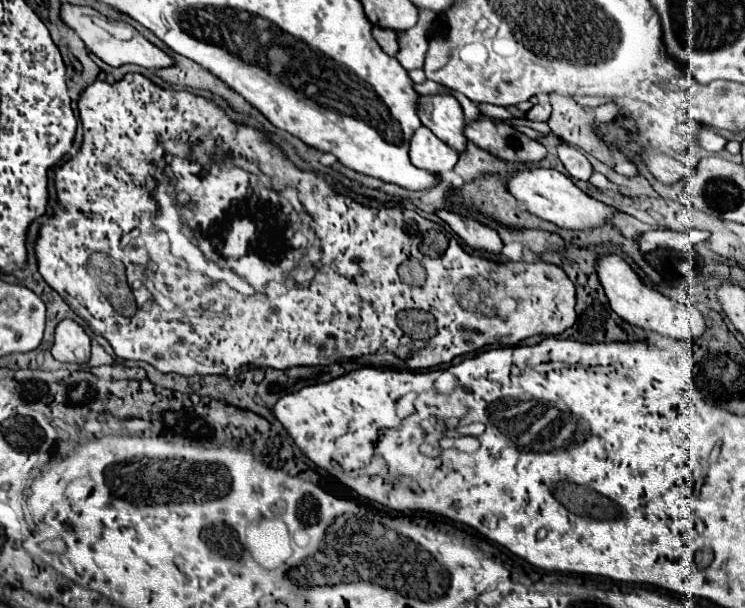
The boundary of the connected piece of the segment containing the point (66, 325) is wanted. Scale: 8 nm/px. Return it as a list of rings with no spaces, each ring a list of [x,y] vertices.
[[[62,319],[54,331],[52,357],[62,363],[84,365],[90,357],[90,337],[72,319]]]

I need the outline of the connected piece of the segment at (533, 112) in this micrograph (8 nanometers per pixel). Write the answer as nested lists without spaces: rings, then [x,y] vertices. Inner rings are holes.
[[[544,101],[544,103],[534,105],[534,107],[526,113],[526,117],[528,117],[530,121],[548,121],[548,117],[550,117],[550,103]]]

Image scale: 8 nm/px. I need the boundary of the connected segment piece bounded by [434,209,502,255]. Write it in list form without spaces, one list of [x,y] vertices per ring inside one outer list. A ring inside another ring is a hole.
[[[438,209],[434,213],[444,223],[448,223],[452,227],[452,231],[456,235],[460,235],[464,239],[464,243],[468,243],[470,247],[492,253],[492,255],[502,253],[502,239],[498,237],[498,233],[492,227],[488,227],[488,225],[484,225],[484,223],[472,219],[472,217],[458,215],[450,209]]]

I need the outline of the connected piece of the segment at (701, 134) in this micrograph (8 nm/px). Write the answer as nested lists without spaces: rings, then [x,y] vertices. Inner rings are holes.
[[[698,125],[698,133],[696,133],[696,143],[710,151],[710,153],[716,153],[716,151],[722,151],[724,145],[726,145],[726,139],[720,137],[714,129],[710,127],[704,127],[704,125]]]

